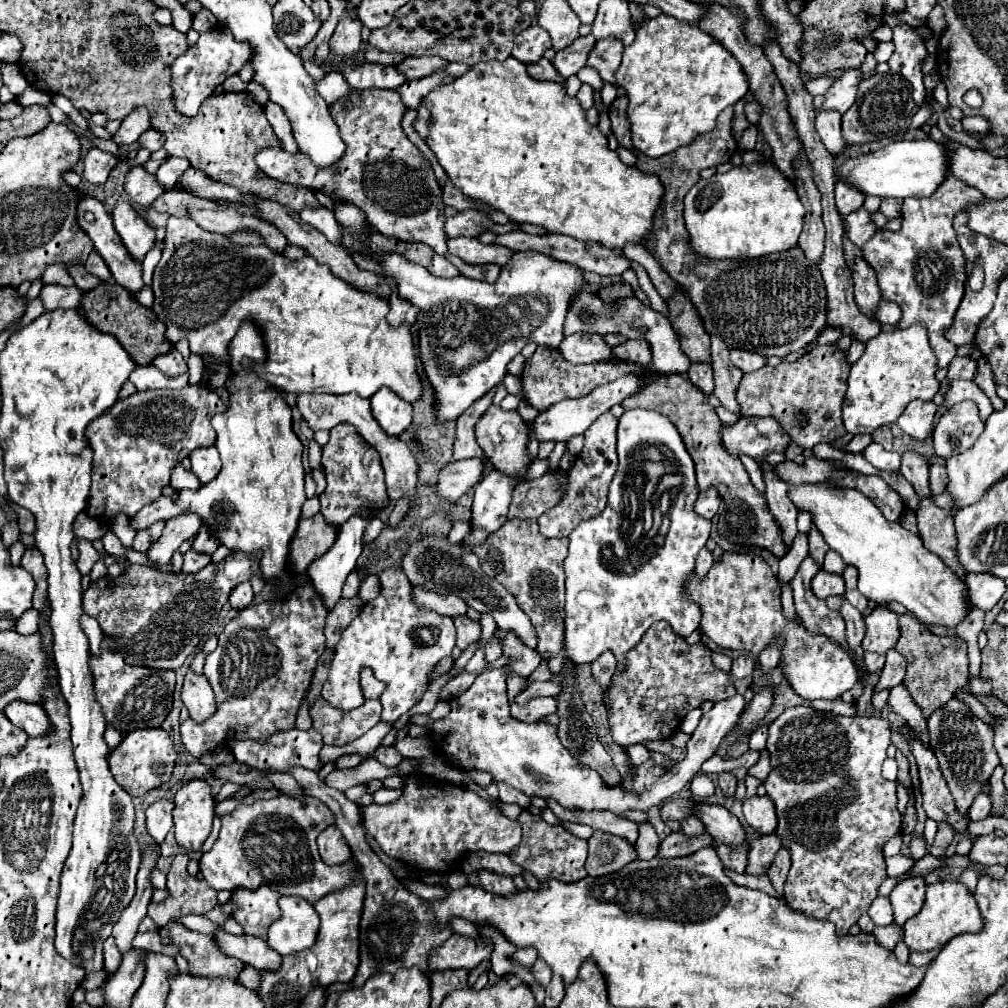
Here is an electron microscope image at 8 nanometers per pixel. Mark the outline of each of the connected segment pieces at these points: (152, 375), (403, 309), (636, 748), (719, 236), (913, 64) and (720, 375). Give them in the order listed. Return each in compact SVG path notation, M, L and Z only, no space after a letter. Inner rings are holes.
M153 365L147 367L135 367L135 371L131 373L129 381L137 387L137 391L147 391L147 389L159 389L159 387L173 387L173 389L183 389L189 381L189 375L177 375L177 379L171 379L167 375L163 375L159 369L155 369Z
M393 285L393 295L391 295L391 299L389 299L389 305L391 305L391 309L389 309L389 313L387 313L387 323L391 325L391 327L399 327L399 325L403 325L403 323L413 323L415 321L415 309L413 309L413 305L411 303L407 303L405 299L401 299L399 295L397 295L397 291L395 291L395 285Z
M635 744L628 747L627 754L631 760L631 763L635 766L640 765L649 759L649 751L642 744Z
M739 165L727 173L701 179L685 195L685 225L691 251L703 259L753 259L797 245L805 207L795 187L769 165Z
M897 25L893 29L893 43L895 51L889 59L889 67L899 69L899 73L911 83L913 99L917 105L921 105L925 101L925 85L921 73L921 61L927 57L925 41L909 25Z
M711 335L711 363L713 363L713 379L715 379L713 395L721 401L725 409L741 415L739 403L735 399L735 391L739 387L739 379L743 377L743 373L731 365L727 345L713 335Z

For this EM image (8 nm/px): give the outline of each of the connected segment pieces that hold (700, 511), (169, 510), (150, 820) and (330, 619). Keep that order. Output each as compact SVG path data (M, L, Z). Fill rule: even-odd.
M715 489L701 493L695 501L695 513L705 519L711 519L717 513L717 509L719 509L719 495Z
M243 323L229 351L233 357L231 369L237 373L237 377L227 383L231 405L225 413L211 419L217 431L215 447L223 463L219 475L197 491L183 489L177 501L171 497L155 499L151 505L143 507L139 515L131 517L131 527L139 531L157 521L169 521L183 513L197 513L215 541L229 547L233 553L243 551L245 555L259 555L263 579L275 585L279 599L285 599L291 591L305 585L297 581L295 575L287 575L287 547L291 545L295 527L299 527L301 507L307 499L303 489L305 469L301 463L303 445L291 429L291 407L279 397L275 387L239 365L243 357L253 361L265 359L265 345L259 329L255 329L253 323Z
M161 799L161 801L155 801L147 811L147 831L149 835L161 843L167 835L167 831L171 829L173 825L173 819L171 819L171 811L173 811L173 801L167 801L167 799Z
M359 595L345 599L341 597L339 603L335 603L335 607L327 613L327 621L325 621L325 637L327 637L327 647L335 647L341 639L341 631L351 623L351 619L355 615L359 615L359 611L363 609L363 601L359 599Z

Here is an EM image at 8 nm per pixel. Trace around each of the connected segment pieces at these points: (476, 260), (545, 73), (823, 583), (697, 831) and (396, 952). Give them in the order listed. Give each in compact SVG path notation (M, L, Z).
M453 237L449 243L449 253L461 257L465 263L483 265L483 263L509 263L513 251L501 245L485 245L475 237Z
M539 59L537 63L531 63L531 65L525 65L527 67L527 73L533 77L533 79L539 79L539 81L559 81L563 83L563 77L559 77L559 73L553 69L553 65L549 63L549 59Z
M819 571L813 579L811 579L811 589L813 595L819 599L825 599L829 595L843 595L845 593L845 585L843 585L843 577L839 575L831 575L827 571Z
M689 817L689 819L685 819L681 825L683 825L683 833L685 833L685 835L695 837L695 835L703 835L703 833L705 833L703 821L697 819L697 817Z
M291 767L293 777L297 779L297 783L305 789L307 795L321 799L337 817L335 825L341 829L343 837L347 839L351 851L353 851L353 859L363 867L363 877L367 879L367 893L365 893L365 901L363 901L363 915L361 915L361 933L359 933L359 955L361 955L361 965L357 969L357 975L353 979L353 987L363 987L363 983L377 973L395 973L401 967L419 967L423 973L429 969L429 951L437 945L441 945L447 937L451 937L451 927L443 929L441 933L437 933L435 929L435 919L433 913L423 905L423 899L419 899L417 895L413 895L411 891L407 891L405 887L401 887L397 883L397 879L393 877L391 869L375 855L375 851L369 847L369 843L365 841L365 829L361 823L361 815L359 809L353 801L349 801L345 797L343 791L339 789L331 789L327 787L323 781L319 781L315 771L309 771L305 767Z

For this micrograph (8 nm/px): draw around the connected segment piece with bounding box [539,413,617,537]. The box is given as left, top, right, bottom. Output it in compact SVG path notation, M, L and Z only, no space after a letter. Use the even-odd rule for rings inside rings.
M611 413L601 415L593 425L589 433L585 433L585 445L583 451L577 455L571 471L569 471L569 483L567 493L563 495L561 503L551 507L551 511L543 513L539 517L539 531L545 537L567 537L581 521L597 517L603 507L607 505L607 491L611 485L611 479L617 471L617 451L615 451L615 427L617 417Z

